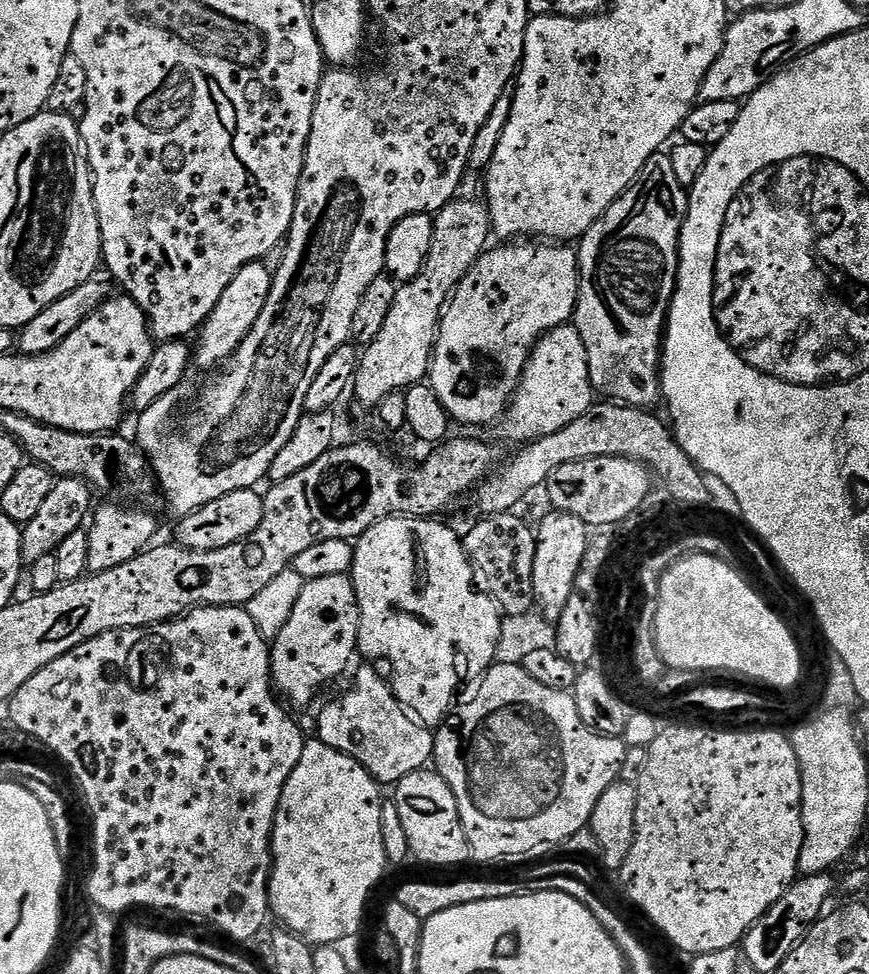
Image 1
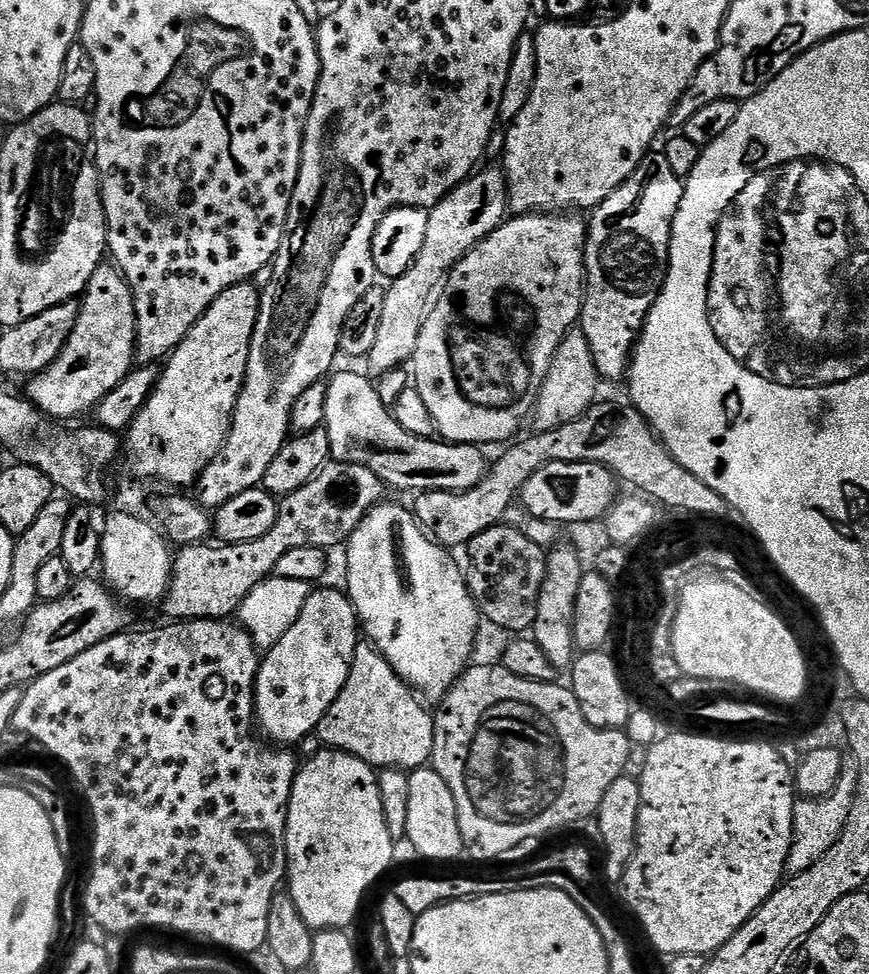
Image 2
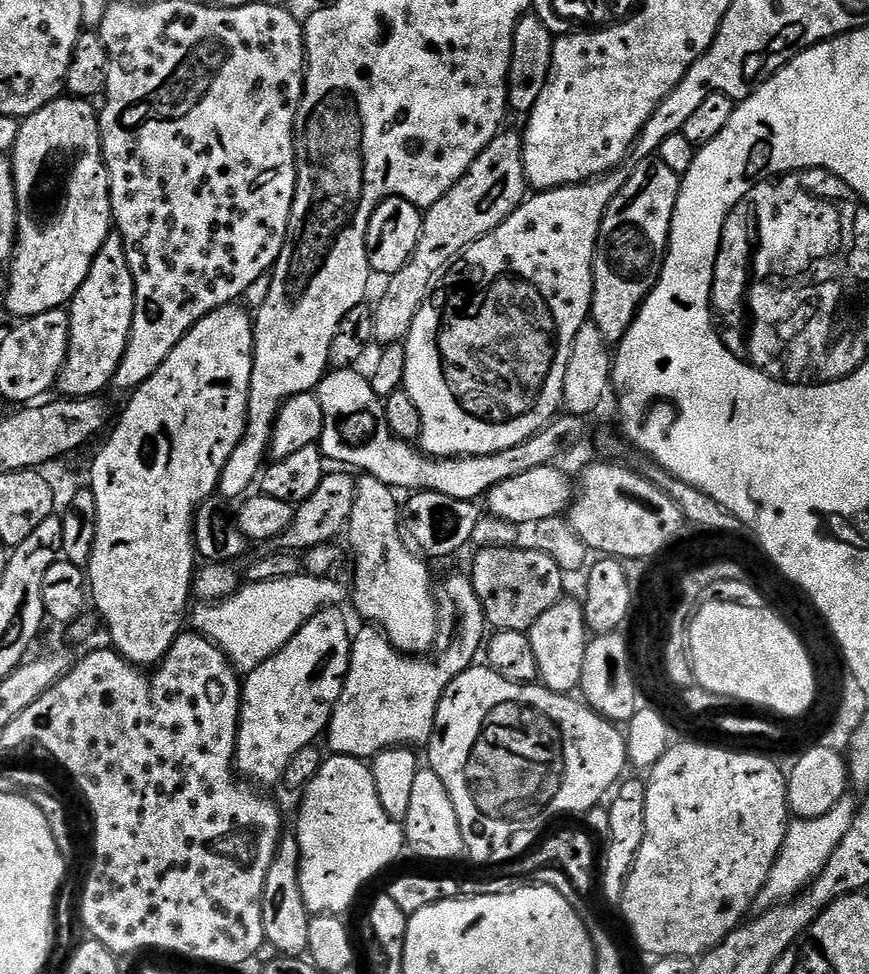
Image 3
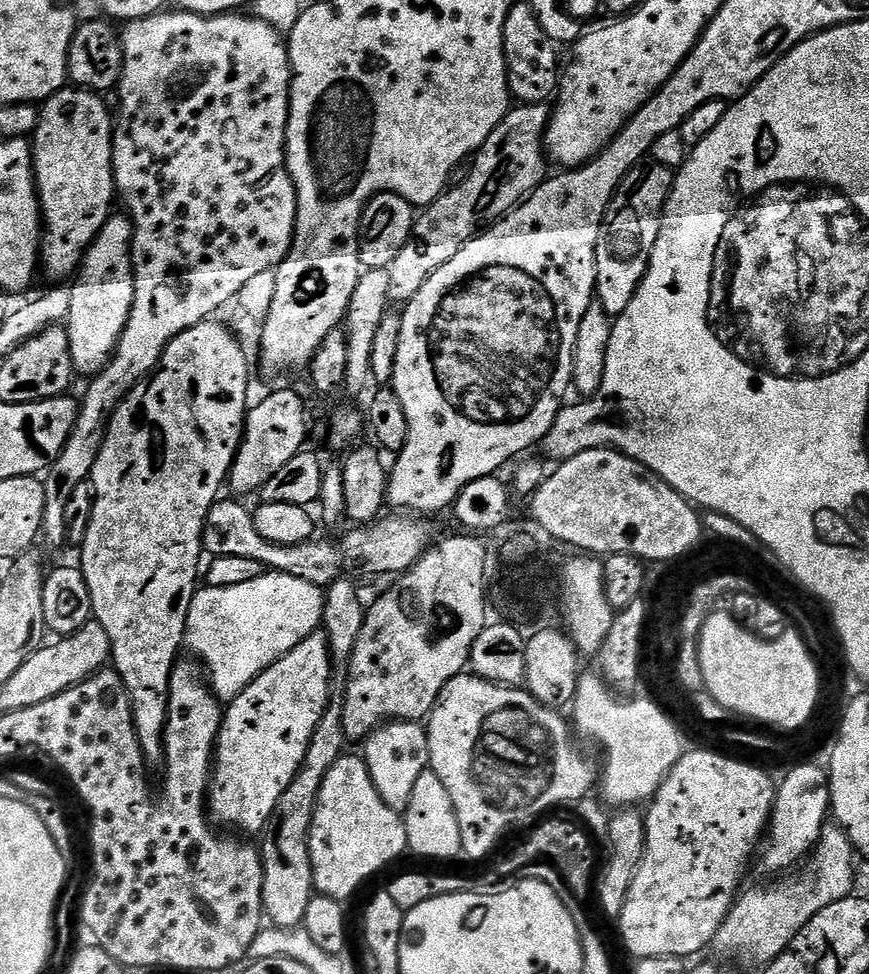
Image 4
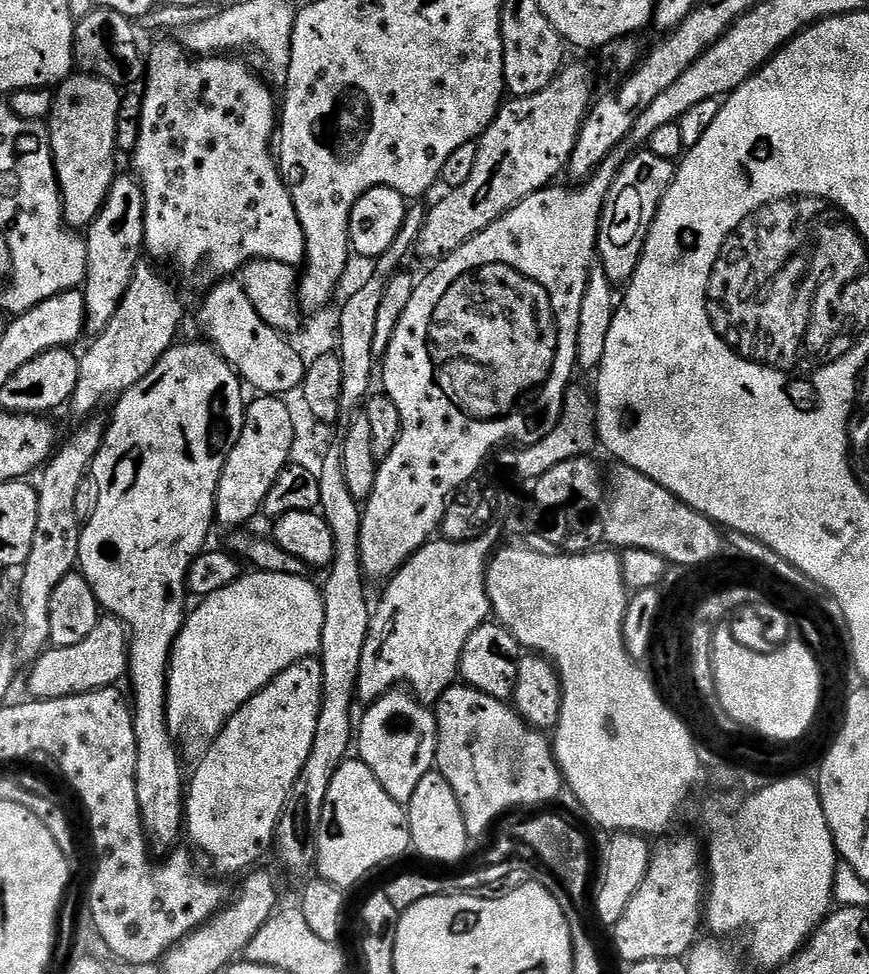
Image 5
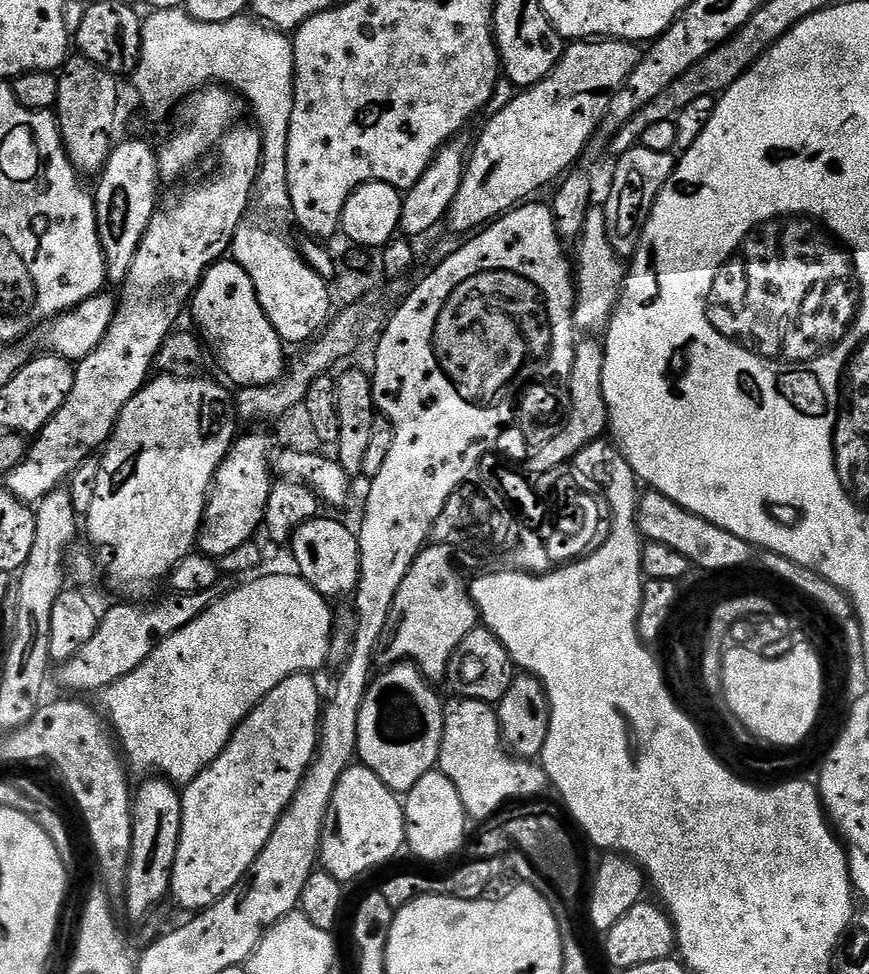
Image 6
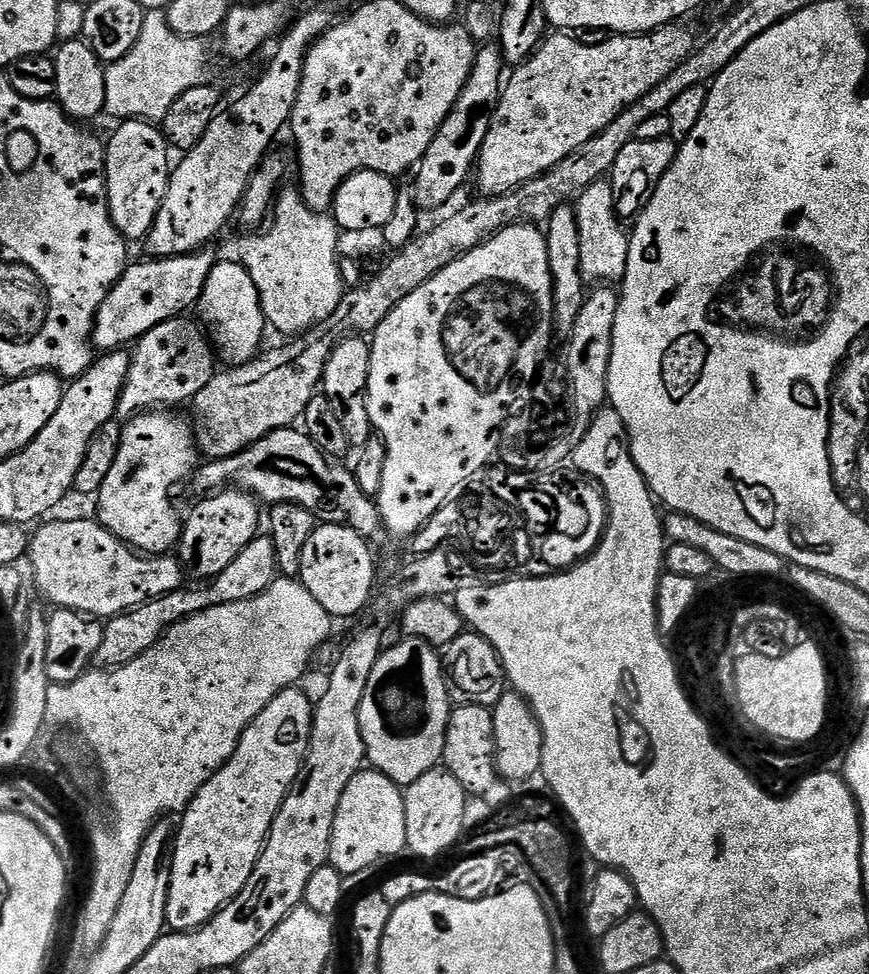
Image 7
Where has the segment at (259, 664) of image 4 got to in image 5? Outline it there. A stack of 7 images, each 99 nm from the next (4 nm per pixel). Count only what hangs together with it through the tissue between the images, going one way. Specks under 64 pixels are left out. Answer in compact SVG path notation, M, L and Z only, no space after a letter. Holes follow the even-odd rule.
M252 570L241 575L230 586L203 597L196 609L187 613L184 629L172 643L172 658L168 661L168 730L178 741L183 755L199 761L208 753L208 746L230 718L258 690L262 690L282 670L294 662L315 657L322 642L324 621L324 594L304 576L291 576L281 572Z

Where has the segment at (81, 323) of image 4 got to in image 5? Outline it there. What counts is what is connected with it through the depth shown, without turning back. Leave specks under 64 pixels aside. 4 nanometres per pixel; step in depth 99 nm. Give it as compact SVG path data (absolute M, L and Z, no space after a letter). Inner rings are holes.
M117 175L113 180L108 197L95 220L86 229L88 245L88 273L82 285L86 302L87 331L98 334L114 318L114 310L122 302L130 286L137 264L142 260L144 248L144 191L135 175Z

